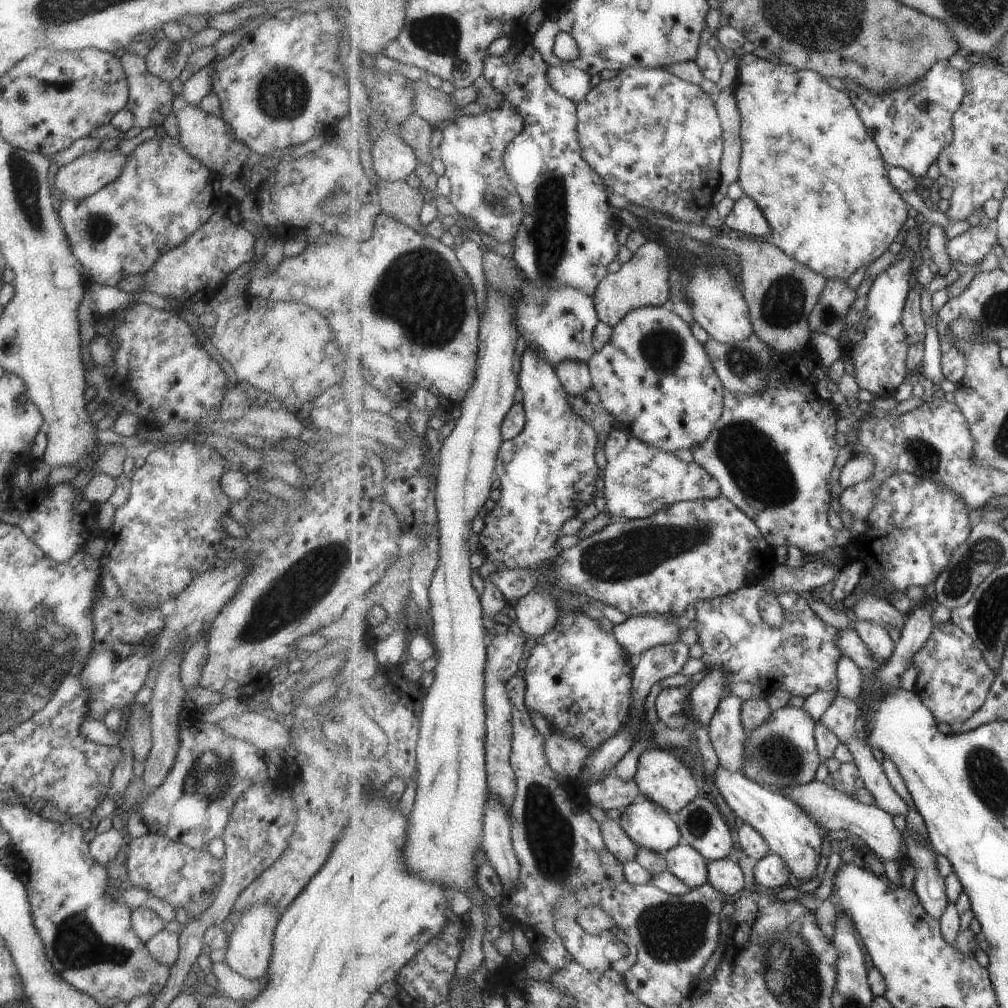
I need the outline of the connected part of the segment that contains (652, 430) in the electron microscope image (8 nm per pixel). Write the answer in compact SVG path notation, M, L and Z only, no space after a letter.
M667 305L660 307L641 307L628 312L628 314L625 315L625 318L621 320L617 326L614 326L614 331L609 344L600 351L596 351L596 354L592 356L592 360L588 365L592 372L592 379L594 382L593 388L597 390L597 392L600 392L602 405L609 412L612 412L613 416L617 419L618 428L628 429L633 433L633 436L637 436L638 439L647 441L654 447L659 447L669 452L675 452L675 450L681 450L682 448L691 449L693 446L704 443L705 440L711 436L712 430L716 427L716 424L722 417L726 396L724 382L717 374L708 350L704 347L703 343L695 338L695 334L691 332L689 323L685 322L681 316L674 314Z

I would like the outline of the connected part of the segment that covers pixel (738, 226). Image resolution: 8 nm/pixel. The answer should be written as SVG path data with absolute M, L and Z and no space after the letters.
M743 195L736 201L724 222L733 230L739 230L751 236L762 236L765 240L772 239L771 223L757 201L750 196Z

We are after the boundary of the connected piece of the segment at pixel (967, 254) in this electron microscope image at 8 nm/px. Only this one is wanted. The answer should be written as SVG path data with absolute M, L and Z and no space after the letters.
M985 225L971 226L969 230L948 240L948 253L953 262L962 262L969 267L978 265L998 244L998 232Z

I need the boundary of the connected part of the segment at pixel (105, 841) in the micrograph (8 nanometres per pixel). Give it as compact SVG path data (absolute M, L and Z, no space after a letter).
M111 828L94 836L88 844L88 853L97 864L106 868L109 862L120 859L121 850L126 840L124 831L116 831Z

